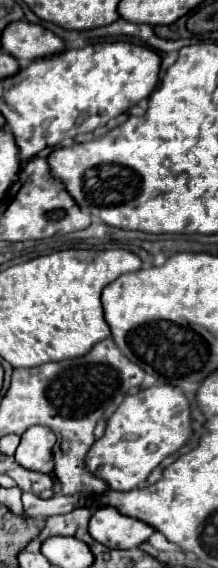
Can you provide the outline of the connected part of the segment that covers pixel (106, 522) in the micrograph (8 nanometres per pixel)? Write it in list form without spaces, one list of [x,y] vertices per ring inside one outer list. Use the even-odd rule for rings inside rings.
[[[101,507],[93,513],[89,523],[91,537],[105,547],[115,549],[133,549],[145,543],[153,535],[153,527],[141,519],[127,517],[115,507]]]

